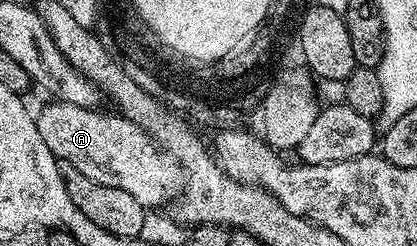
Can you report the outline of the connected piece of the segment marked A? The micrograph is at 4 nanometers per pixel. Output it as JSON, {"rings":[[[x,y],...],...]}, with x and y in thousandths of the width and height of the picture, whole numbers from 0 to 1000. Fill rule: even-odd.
{"rings":[[[144,407],[115,419],[86,455],[86,500],[106,593],[115,593],[132,650],[182,675],[182,691],[192,691],[201,724],[221,724],[221,740],[300,772],[353,854],[379,846],[408,809],[415,817],[439,776],[436,671],[415,630],[393,634],[350,524],[290,463],[252,472],[235,439],[204,439]]]}

